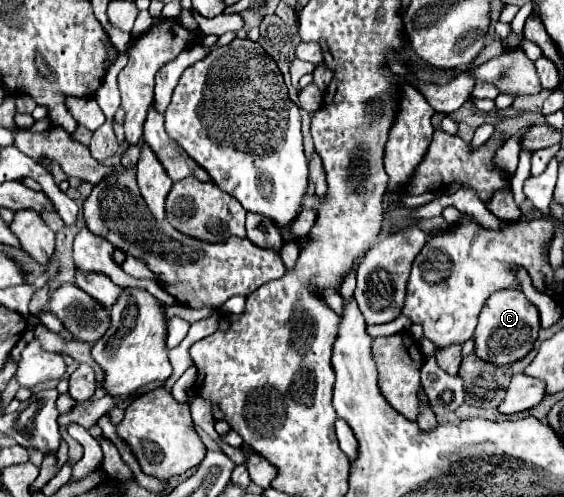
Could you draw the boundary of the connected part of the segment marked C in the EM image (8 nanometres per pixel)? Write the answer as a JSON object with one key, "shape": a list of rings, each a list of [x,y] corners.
{"shape":[[[504,289],[498,293],[492,293],[486,305],[482,307],[478,327],[474,333],[474,355],[482,361],[488,361],[492,365],[510,365],[518,359],[526,357],[530,349],[534,347],[534,341],[538,339],[540,331],[540,317],[538,309],[522,295],[522,291]]]}

